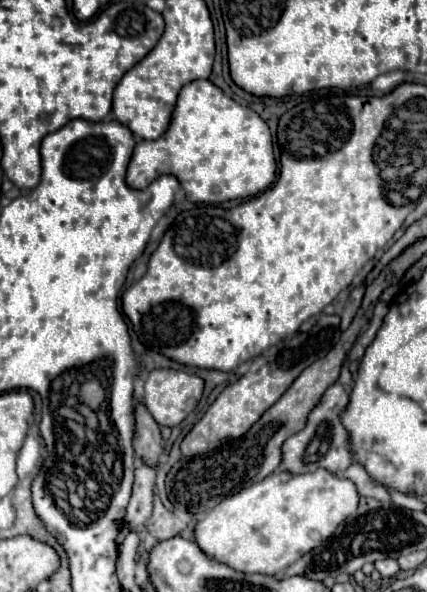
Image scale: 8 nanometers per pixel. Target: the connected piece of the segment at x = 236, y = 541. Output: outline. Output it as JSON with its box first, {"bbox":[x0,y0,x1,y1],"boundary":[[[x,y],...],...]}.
{"bbox":[194,469,360,575],"boundary":[[[278,469],[266,479],[220,501],[208,517],[198,521],[194,529],[196,543],[208,557],[226,563],[236,571],[278,575],[286,567],[290,567],[290,563],[298,561],[306,551],[312,551],[314,547],[318,547],[318,543],[324,543],[334,533],[338,523],[342,523],[342,519],[346,519],[350,513],[358,509],[358,501],[360,501],[360,493],[350,479],[330,475],[330,471],[290,475],[288,471]]]}

